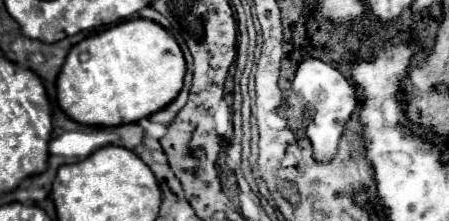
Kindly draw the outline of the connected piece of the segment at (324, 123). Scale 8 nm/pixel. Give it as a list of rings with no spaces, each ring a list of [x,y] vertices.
[[[307,58],[299,63],[295,79],[291,83],[291,89],[287,89],[285,95],[289,95],[291,91],[301,95],[307,103],[311,103],[315,107],[315,117],[309,123],[309,131],[307,131],[307,137],[309,137],[311,147],[313,147],[313,159],[319,163],[331,161],[331,157],[337,151],[345,123],[349,121],[349,117],[357,105],[355,87],[349,85],[347,77],[343,77],[336,68],[318,59]]]

